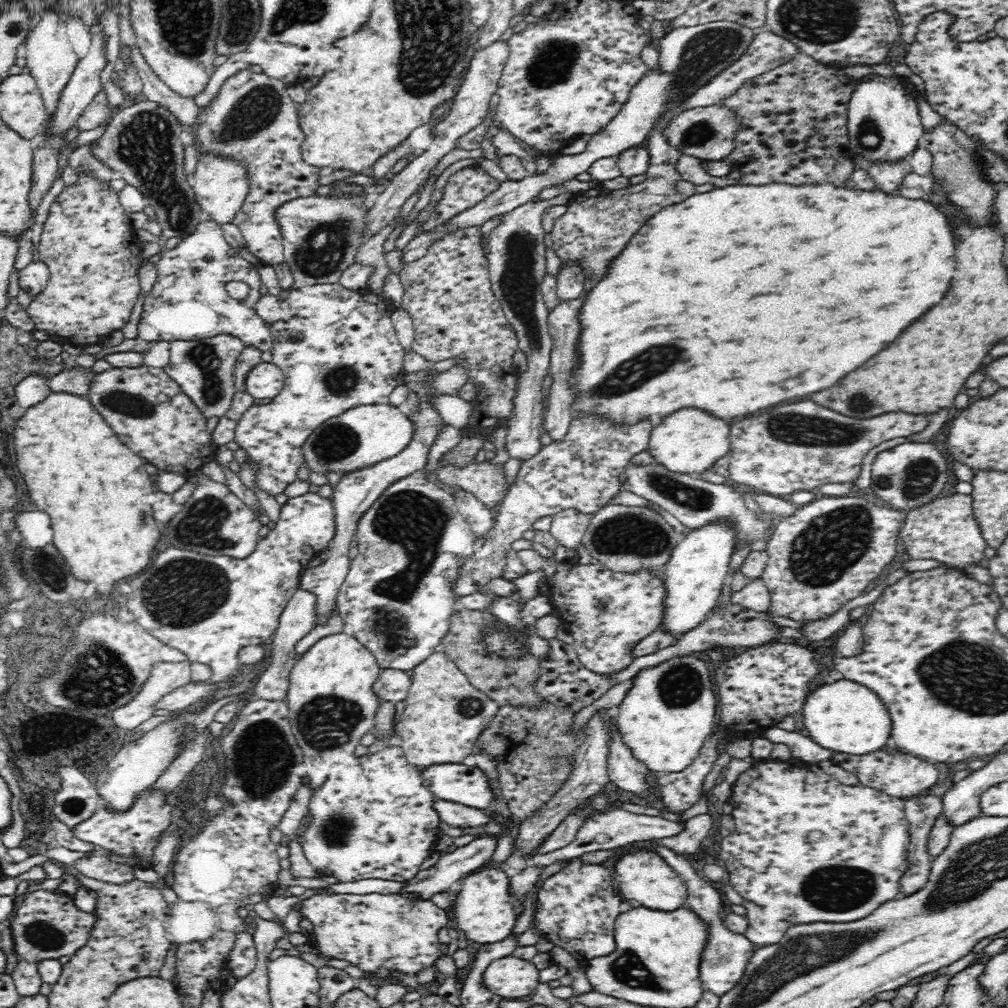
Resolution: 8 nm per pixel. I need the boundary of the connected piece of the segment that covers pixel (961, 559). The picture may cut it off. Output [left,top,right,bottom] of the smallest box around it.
[899,493,987,568]

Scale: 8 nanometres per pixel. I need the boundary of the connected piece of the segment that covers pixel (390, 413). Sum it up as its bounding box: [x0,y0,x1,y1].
[302,402,415,474]

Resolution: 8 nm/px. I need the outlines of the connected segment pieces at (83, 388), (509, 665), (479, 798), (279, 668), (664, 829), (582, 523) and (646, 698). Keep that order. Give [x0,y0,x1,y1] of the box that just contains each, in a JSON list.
[[49,359,112,396],[442,608,550,709],[421,763,494,811],[254,589,317,701],[527,809,685,868],[550,509,589,549],[616,655,716,772]]

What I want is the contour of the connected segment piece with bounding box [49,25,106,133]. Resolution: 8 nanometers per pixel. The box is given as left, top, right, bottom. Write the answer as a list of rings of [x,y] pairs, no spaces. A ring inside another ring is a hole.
[[[92,28],[91,45],[88,54],[74,69],[68,84],[62,89],[55,115],[49,120],[49,130],[68,130],[77,122],[82,111],[102,91],[100,72],[106,66],[104,39],[99,28]]]

